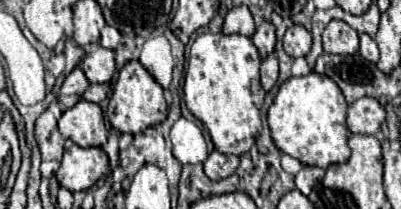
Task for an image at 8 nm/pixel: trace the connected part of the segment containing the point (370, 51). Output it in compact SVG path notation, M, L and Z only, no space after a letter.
M360 34L360 56L364 56L366 60L372 60L372 62L378 62L378 46L374 42L372 36L368 34Z

